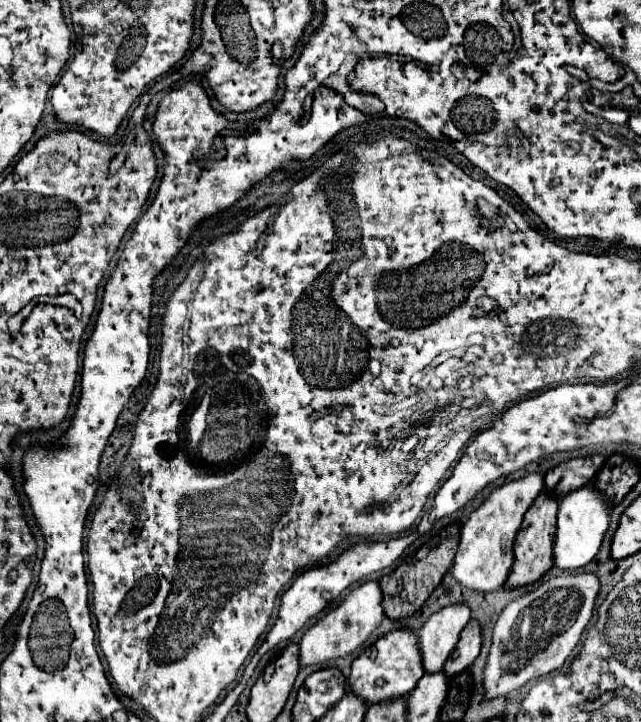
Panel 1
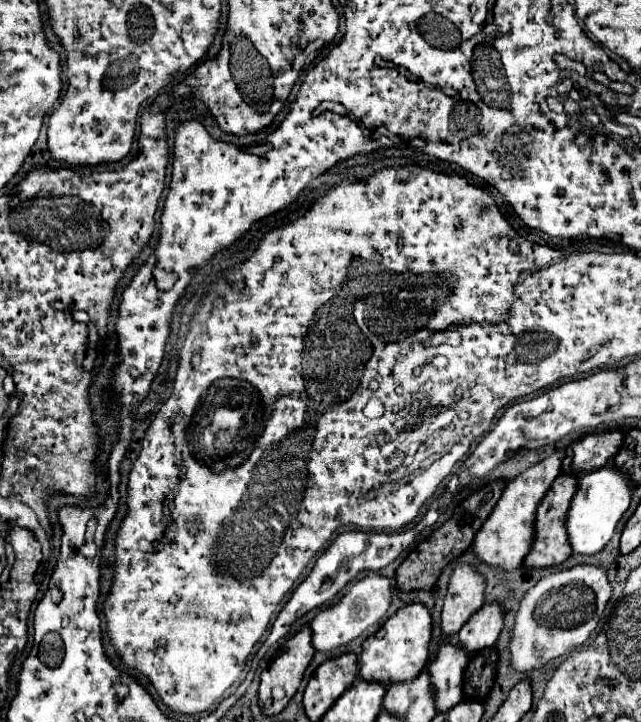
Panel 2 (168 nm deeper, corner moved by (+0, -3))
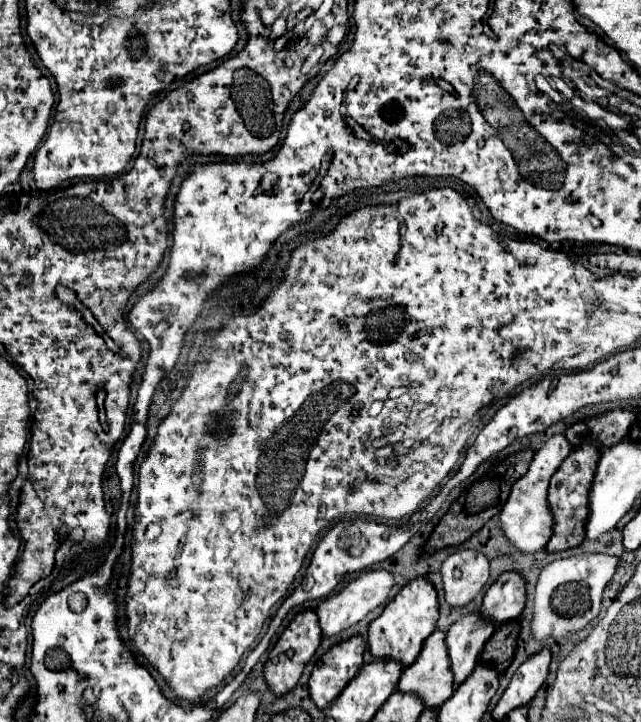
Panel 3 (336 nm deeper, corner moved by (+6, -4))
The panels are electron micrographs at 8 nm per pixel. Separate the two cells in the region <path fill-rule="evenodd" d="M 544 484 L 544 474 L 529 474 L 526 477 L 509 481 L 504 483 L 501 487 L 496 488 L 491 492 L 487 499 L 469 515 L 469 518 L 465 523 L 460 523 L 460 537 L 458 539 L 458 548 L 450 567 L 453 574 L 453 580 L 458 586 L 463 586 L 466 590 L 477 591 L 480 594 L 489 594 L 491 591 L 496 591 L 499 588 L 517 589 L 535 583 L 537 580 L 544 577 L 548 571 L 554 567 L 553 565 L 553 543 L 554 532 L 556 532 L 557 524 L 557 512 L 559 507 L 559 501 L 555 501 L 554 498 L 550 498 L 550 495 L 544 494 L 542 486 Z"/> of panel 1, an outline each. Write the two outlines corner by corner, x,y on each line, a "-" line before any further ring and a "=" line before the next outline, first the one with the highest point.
529,474
526,477
504,483
501,487
491,492
487,499
469,515
465,523
460,523
460,537
458,548
450,567
453,580
458,586
463,586
466,590
477,591
480,594
489,594
491,591
502,588
509,576
509,571
513,565
513,544
515,536
523,524
523,518
531,504
542,493
544,484
544,474
=
539,493
535,502
531,504
523,518
523,524
515,536
513,544
513,565
509,571
509,576
505,581
504,588
517,589
535,583
544,577
553,565
553,543
554,532
556,532
557,512
559,501
550,498
550,495

